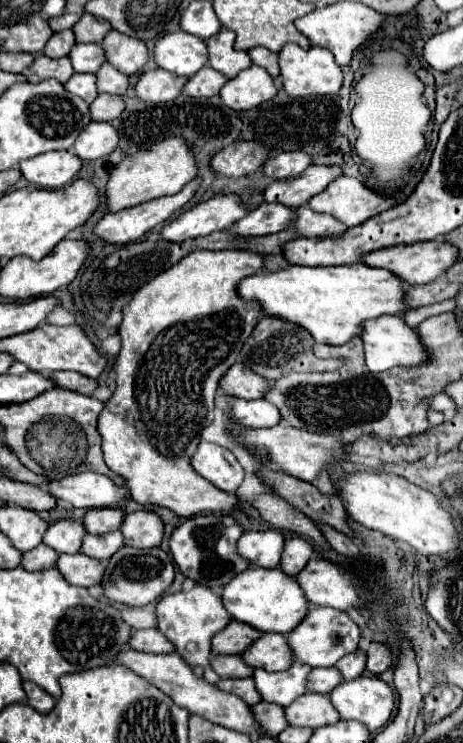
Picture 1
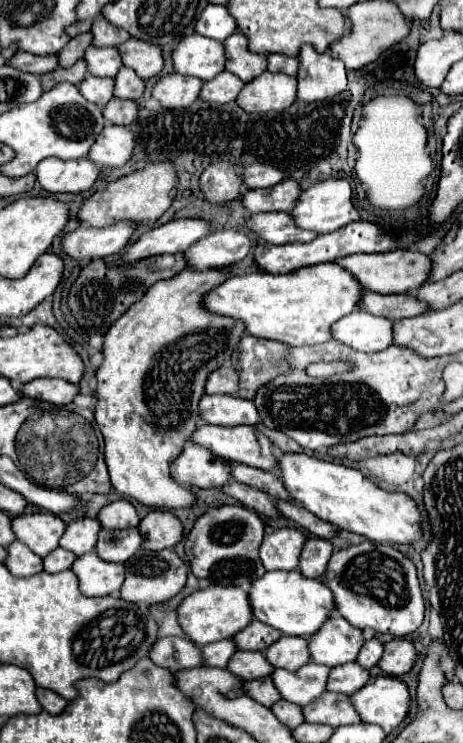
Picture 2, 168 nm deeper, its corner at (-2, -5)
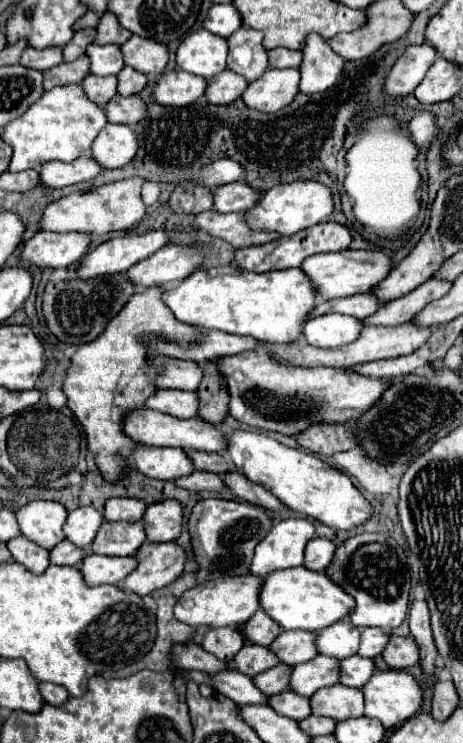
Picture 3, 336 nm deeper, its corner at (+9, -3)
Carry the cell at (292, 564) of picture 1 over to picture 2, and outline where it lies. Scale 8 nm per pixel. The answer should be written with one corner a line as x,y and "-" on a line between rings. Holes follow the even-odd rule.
311,538
301,552
301,574
307,578
321,578
327,570
327,562
333,554
333,546
329,540

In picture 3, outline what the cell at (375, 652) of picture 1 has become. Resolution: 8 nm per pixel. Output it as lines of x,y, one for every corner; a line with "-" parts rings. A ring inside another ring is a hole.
392,634
382,652
382,660
394,670
404,670
404,668
414,666
418,662
416,642
410,636
402,638
402,636

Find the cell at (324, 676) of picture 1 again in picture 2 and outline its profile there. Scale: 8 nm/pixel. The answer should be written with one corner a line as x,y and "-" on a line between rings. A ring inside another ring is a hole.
357,662
335,666
329,674
327,690
331,692
343,692
343,694
353,694
355,690
363,688
369,682
371,674
369,670
363,670

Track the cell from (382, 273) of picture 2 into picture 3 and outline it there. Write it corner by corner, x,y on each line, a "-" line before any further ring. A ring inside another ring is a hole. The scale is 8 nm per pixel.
344,250
344,252
328,252
320,256
308,256
302,264
304,272
316,284
322,300
332,300
340,296
366,294
376,284
380,284
392,270
392,260
382,250

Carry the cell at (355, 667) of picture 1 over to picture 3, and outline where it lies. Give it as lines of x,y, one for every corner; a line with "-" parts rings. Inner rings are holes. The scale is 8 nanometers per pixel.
366,628
360,634
360,650
358,654
364,658
374,658
384,650
384,644
388,642
388,634
380,628

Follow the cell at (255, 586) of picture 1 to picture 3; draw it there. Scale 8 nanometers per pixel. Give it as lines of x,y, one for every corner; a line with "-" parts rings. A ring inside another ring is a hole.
296,566
290,570
270,572
264,578
260,588
260,608
284,630
318,632
320,628
344,618
350,608
354,608
354,600
342,588
336,588
336,584
332,584
322,572

